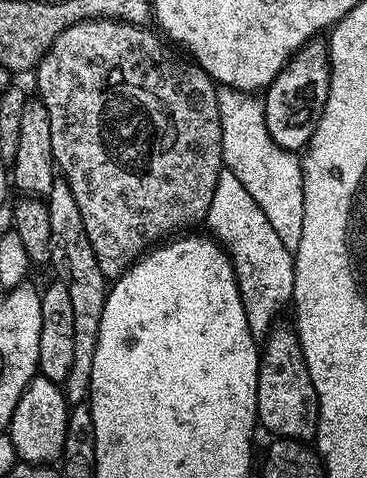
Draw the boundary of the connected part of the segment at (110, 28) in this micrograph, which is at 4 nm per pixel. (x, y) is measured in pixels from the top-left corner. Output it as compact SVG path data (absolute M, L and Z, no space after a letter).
M90 18L74 23L57 35L34 69L36 90L40 93L37 94L38 100L50 116L50 148L55 169L64 173L61 174L63 181L67 182L78 204L90 248L94 248L94 256L98 260L98 268L108 280L119 278L153 244L195 227L192 226L195 222L203 223L208 217L210 200L214 200L214 188L224 166L217 83L195 61L187 57L179 58L175 49L167 50L150 31L144 29L148 28L130 22L117 22L114 18Z

